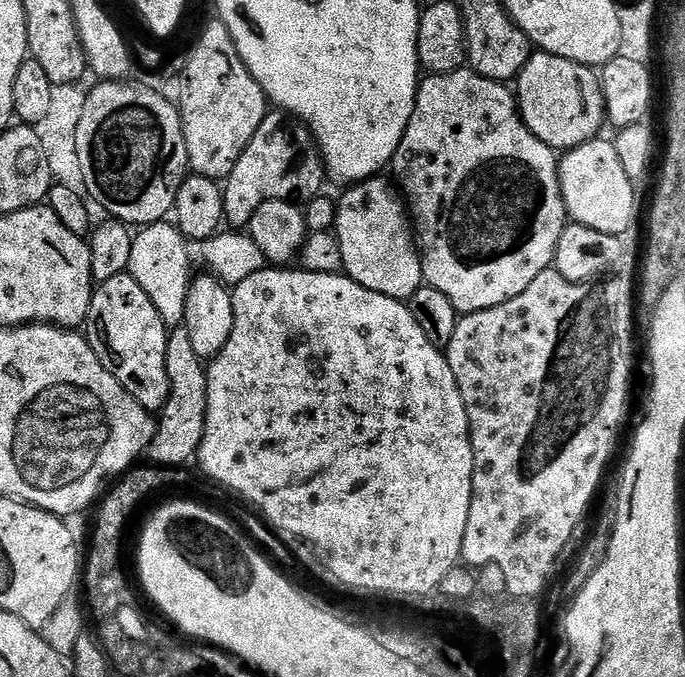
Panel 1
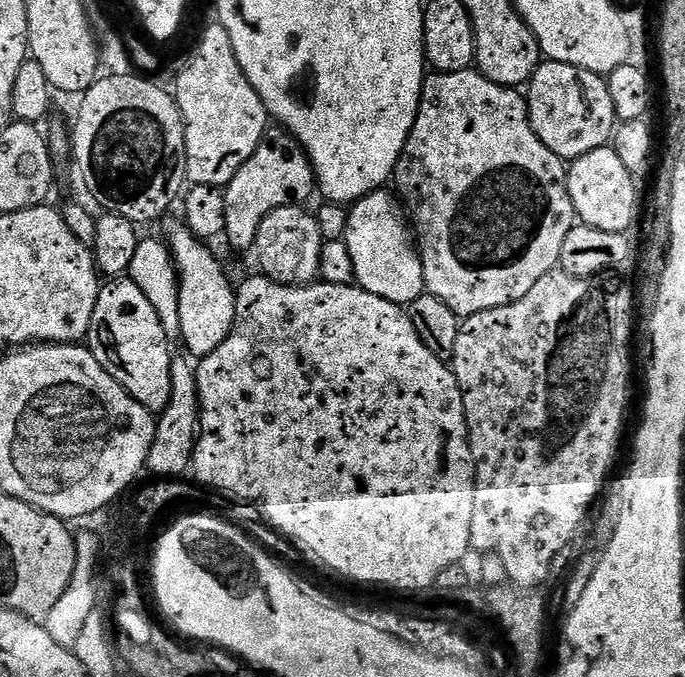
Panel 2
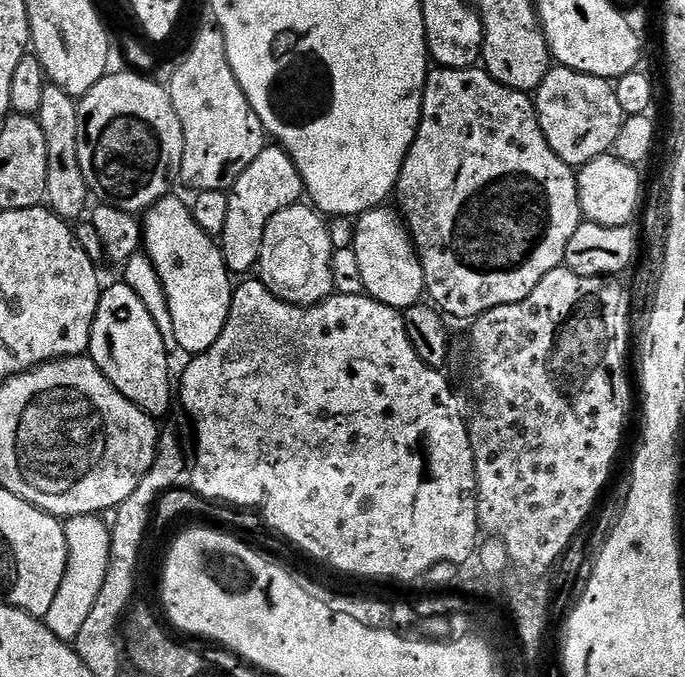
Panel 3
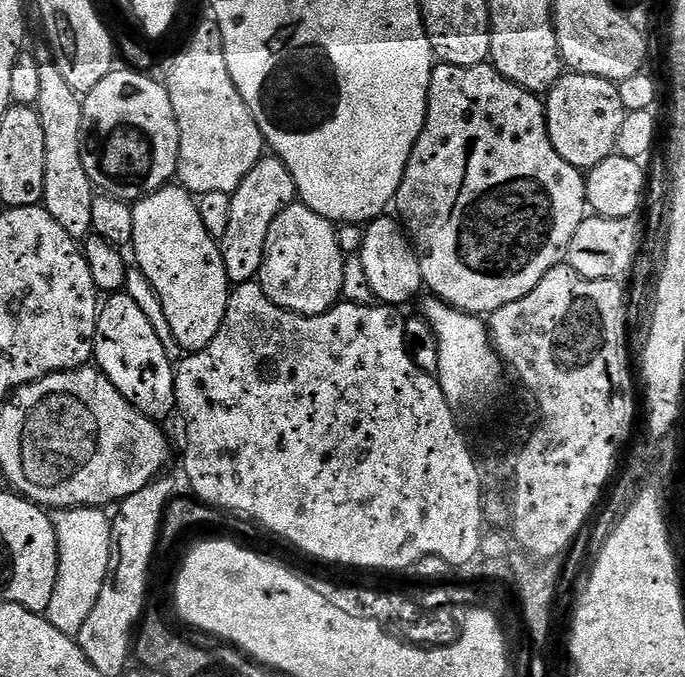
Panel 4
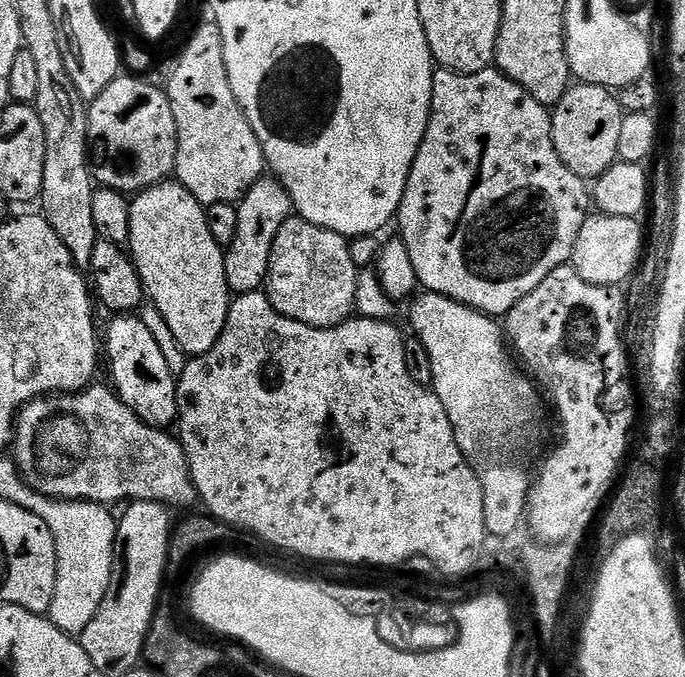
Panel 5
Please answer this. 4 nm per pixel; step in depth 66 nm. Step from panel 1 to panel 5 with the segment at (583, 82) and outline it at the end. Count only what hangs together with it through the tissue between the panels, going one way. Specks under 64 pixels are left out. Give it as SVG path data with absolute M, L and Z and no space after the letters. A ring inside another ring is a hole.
M576 82L551 109L552 141L564 165L585 182L595 182L618 160L618 133L625 111L609 89L597 84ZM556 107L556 108L555 108Z

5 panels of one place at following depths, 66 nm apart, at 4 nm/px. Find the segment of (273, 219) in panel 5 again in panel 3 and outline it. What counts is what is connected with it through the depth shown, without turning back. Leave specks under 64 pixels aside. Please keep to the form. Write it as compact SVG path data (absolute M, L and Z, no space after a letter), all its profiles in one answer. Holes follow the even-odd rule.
M265 146L262 154L242 170L242 178L234 182L227 193L229 210L226 215L226 226L218 237L220 253L229 273L248 272L257 267L262 250L262 234L266 230L266 222L278 214L278 210L286 210L290 206L301 203L305 195L304 179L298 172L298 166L290 158L286 148Z

